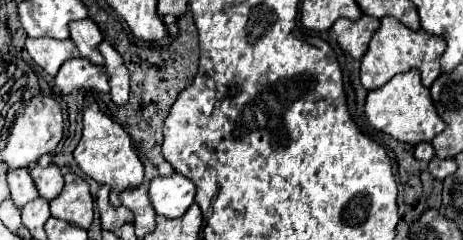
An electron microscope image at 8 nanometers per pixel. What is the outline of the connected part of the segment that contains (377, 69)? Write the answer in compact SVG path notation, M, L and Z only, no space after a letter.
M383 16L379 22L381 22L379 30L373 34L369 48L367 48L365 56L361 58L361 84L367 90L375 90L375 88L381 88L385 82L389 82L395 74L417 68L421 72L423 84L427 88L431 88L431 84L441 74L439 58L447 48L445 40L439 36L427 34L425 30L409 30L399 20L389 18L389 16Z

